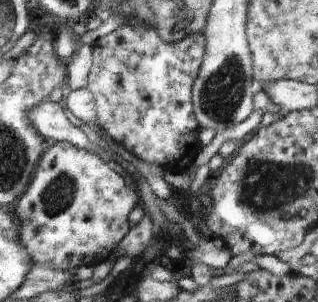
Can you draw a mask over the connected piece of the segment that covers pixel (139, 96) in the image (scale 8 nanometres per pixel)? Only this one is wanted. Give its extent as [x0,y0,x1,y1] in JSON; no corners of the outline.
[86,22,207,169]

